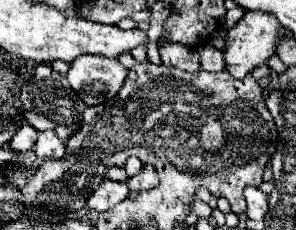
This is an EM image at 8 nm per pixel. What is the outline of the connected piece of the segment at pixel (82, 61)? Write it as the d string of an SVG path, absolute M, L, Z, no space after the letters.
M79 56L67 72L69 86L87 106L113 98L125 78L127 68L119 60L107 60L105 56Z

